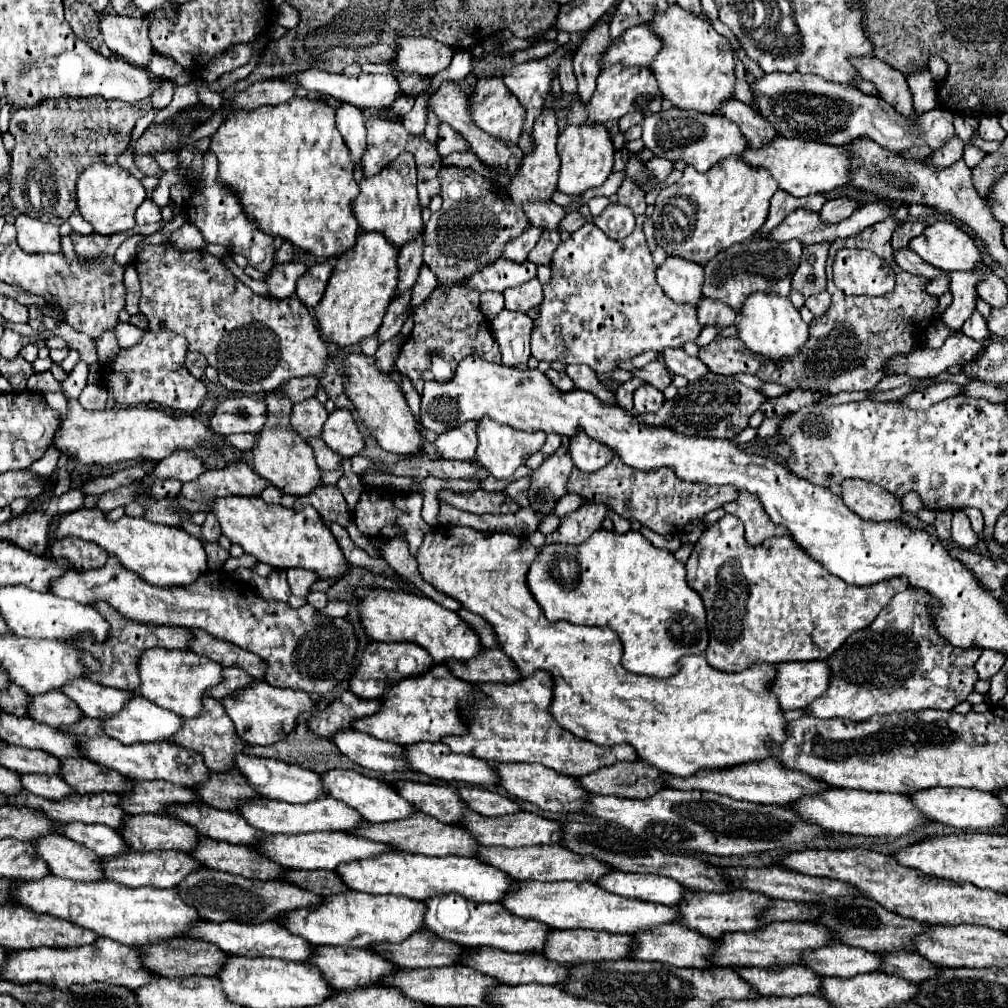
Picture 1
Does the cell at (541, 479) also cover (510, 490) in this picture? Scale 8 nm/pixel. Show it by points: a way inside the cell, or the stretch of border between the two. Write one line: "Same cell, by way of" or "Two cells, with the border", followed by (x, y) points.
Two cells, with the border (529, 476), (531, 478), (531, 482), (526, 492), (527, 499), (529, 500), (529, 507)

